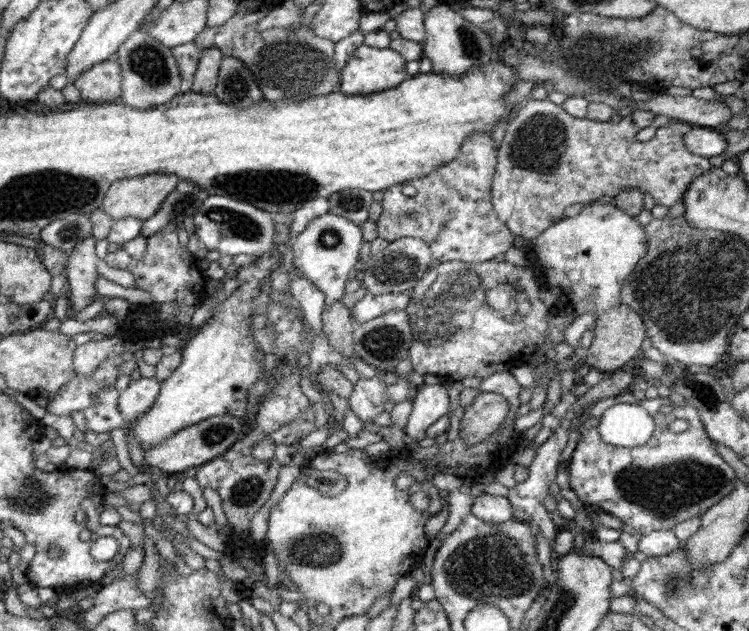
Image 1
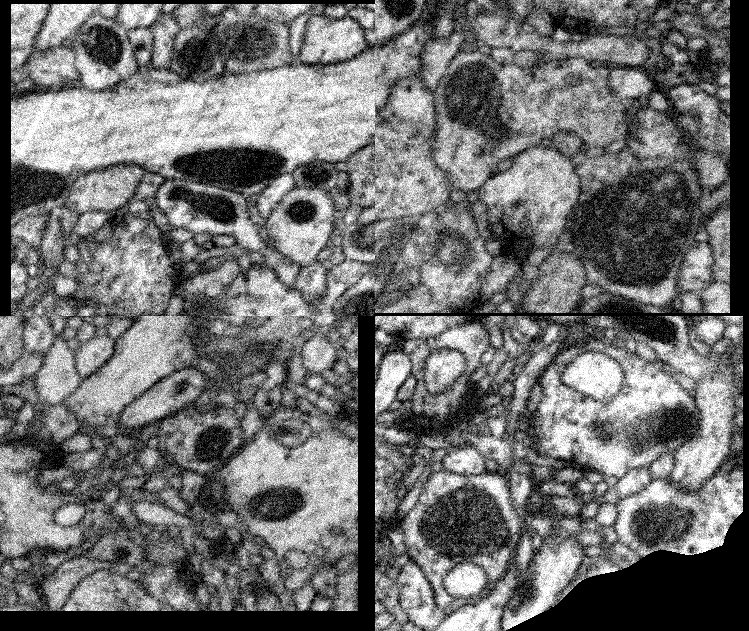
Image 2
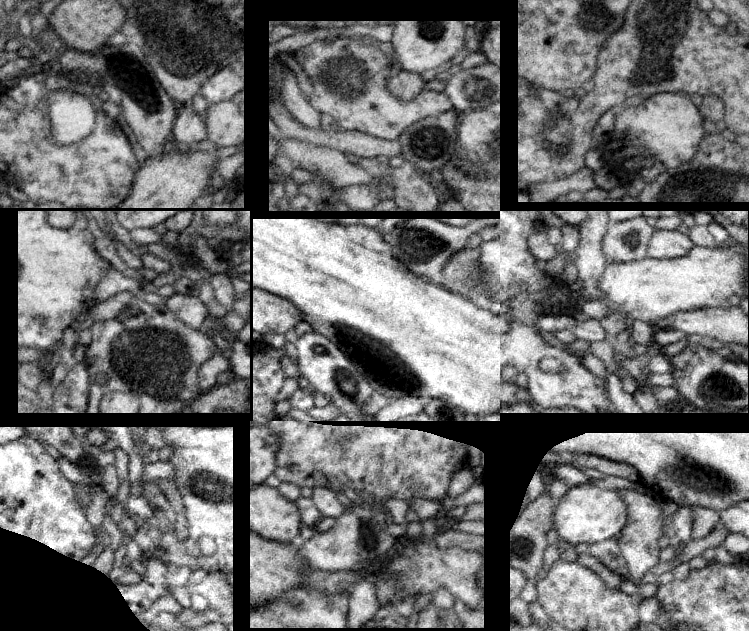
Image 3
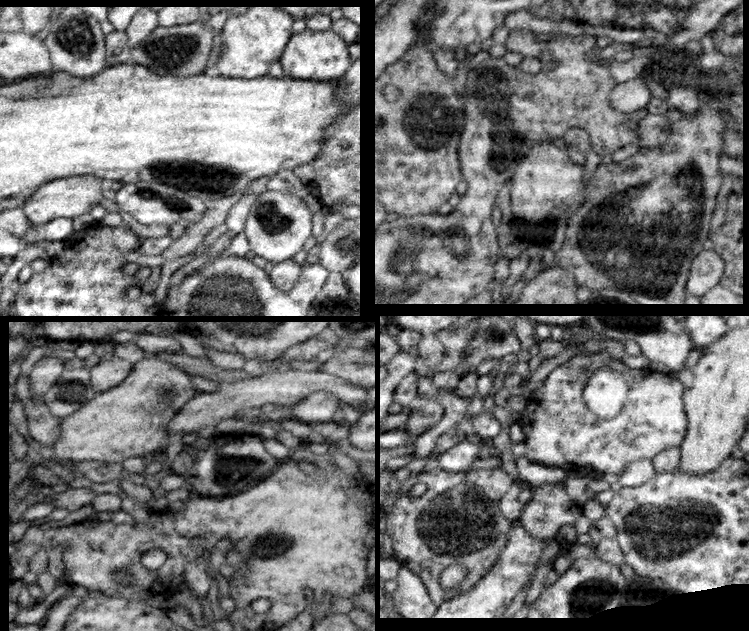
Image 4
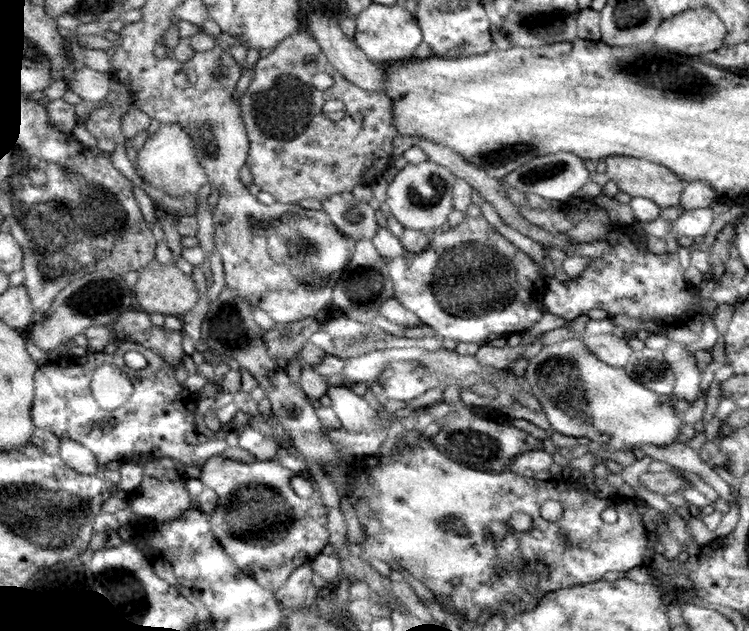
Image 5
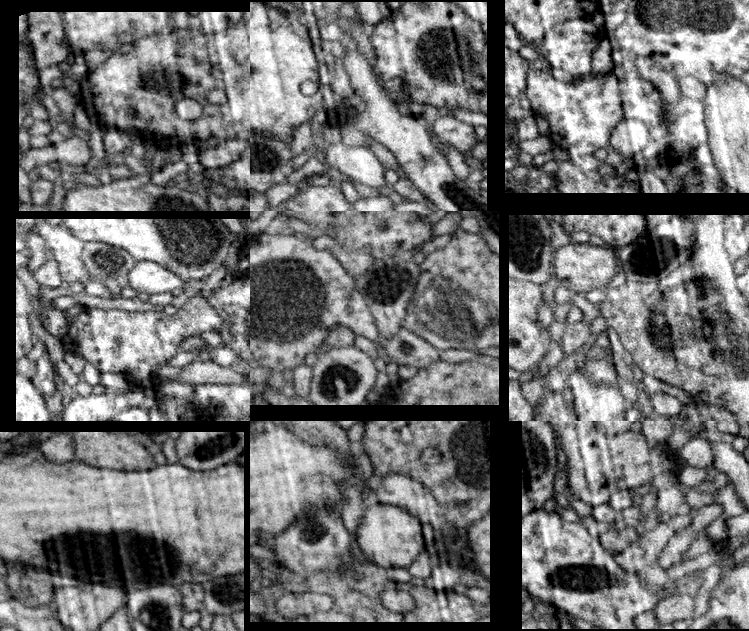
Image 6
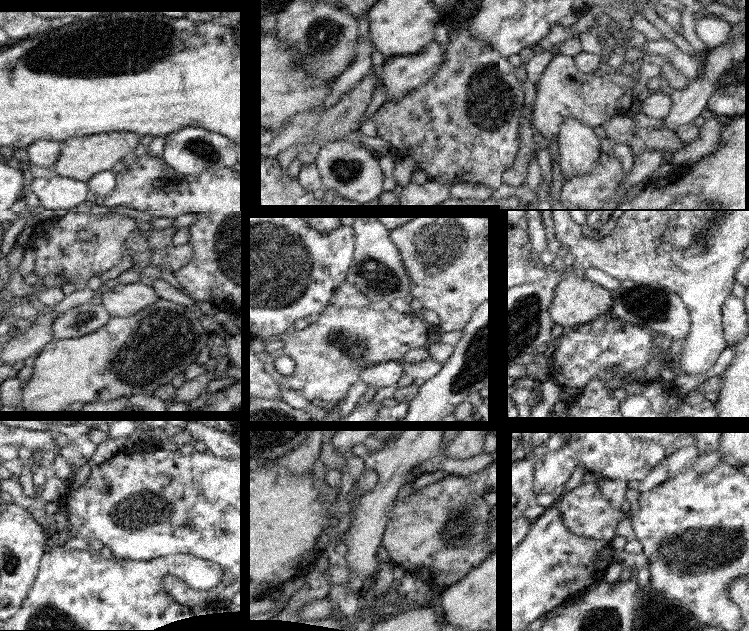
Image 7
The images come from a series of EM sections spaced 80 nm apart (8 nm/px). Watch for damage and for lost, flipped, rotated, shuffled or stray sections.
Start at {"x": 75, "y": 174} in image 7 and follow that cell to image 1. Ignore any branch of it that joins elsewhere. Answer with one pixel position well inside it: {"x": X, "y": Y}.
{"x": 138, "y": 198}

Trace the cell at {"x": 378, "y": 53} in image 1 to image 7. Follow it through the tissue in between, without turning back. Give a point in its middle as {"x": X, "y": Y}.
{"x": 402, "y": 23}

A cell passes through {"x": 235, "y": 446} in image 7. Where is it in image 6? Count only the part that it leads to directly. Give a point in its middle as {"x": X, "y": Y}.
{"x": 230, "y": 149}

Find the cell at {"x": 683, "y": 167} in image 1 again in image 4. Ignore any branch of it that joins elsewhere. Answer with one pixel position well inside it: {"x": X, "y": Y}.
{"x": 419, "y": 271}

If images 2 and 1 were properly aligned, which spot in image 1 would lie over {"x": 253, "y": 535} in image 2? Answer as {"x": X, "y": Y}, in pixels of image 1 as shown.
{"x": 285, "y": 583}

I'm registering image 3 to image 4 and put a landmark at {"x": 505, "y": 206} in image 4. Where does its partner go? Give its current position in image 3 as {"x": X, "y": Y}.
{"x": 617, "y": 122}

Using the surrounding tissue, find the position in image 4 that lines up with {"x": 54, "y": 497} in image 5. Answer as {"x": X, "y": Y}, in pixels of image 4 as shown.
{"x": 660, "y": 511}

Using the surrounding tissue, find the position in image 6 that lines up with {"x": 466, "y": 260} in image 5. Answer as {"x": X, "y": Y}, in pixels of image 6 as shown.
{"x": 288, "y": 319}

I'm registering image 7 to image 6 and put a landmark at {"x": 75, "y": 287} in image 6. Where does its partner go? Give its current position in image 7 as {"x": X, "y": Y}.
{"x": 49, "y": 293}

